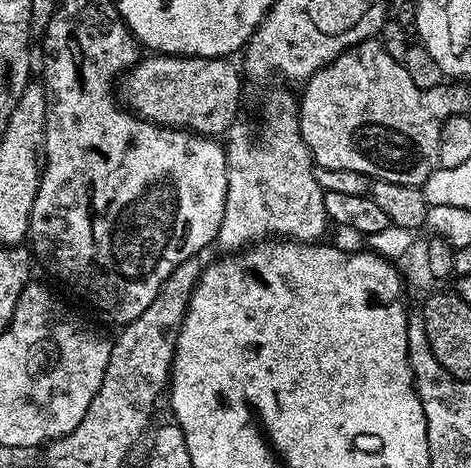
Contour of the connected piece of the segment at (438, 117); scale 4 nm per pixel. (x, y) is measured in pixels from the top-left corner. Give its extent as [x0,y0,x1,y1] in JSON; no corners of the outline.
[299,39,445,186]

